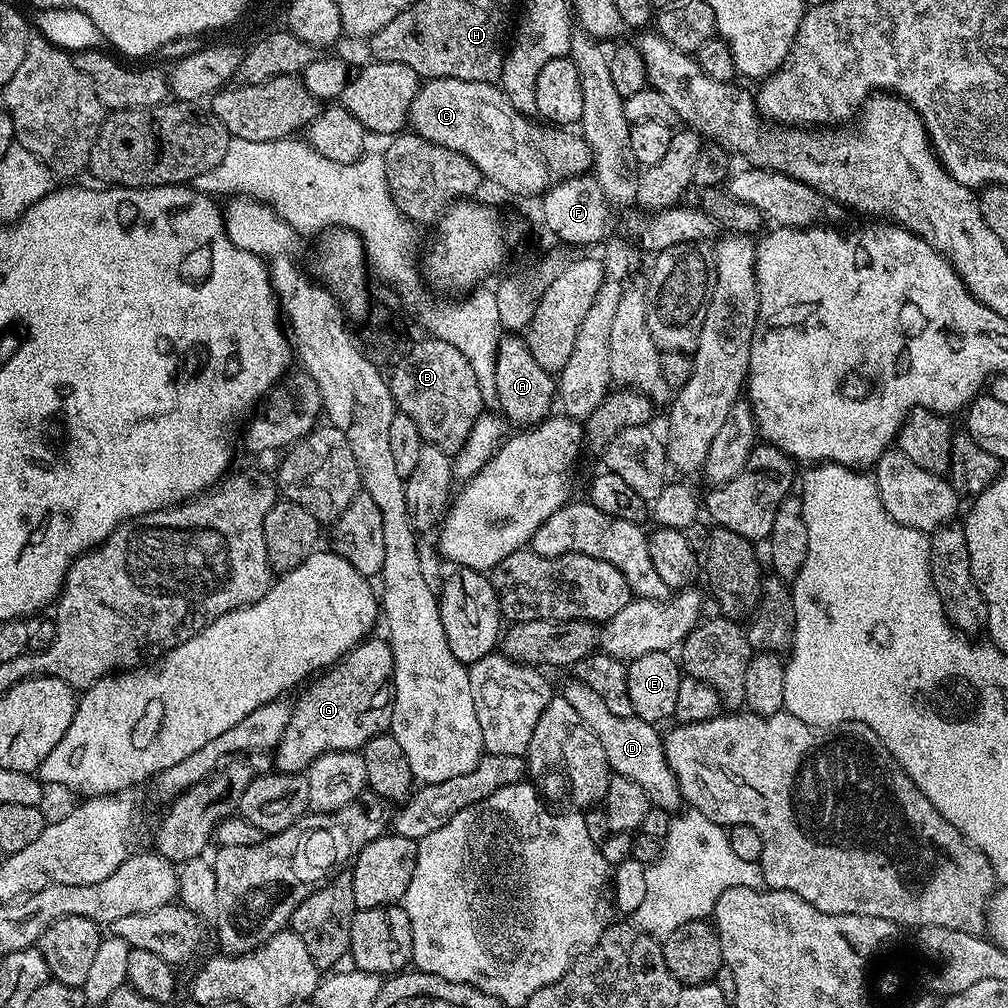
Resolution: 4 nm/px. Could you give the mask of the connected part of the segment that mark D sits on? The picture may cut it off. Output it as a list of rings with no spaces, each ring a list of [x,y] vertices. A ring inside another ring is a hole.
[[[572,678],[569,684],[562,688],[562,694],[570,706],[574,706],[578,718],[586,722],[586,726],[598,738],[602,751],[606,753],[606,762],[609,769],[617,776],[634,778],[642,790],[646,790],[649,800],[653,805],[665,810],[676,810],[681,807],[682,797],[678,778],[674,770],[670,770],[668,759],[664,753],[664,741],[662,739],[661,729],[654,724],[648,724],[645,720],[638,719],[637,716],[627,716],[618,718],[618,714],[610,714],[606,702],[602,702],[602,697],[590,690],[582,681]],[[674,808],[674,809],[672,809]]]

